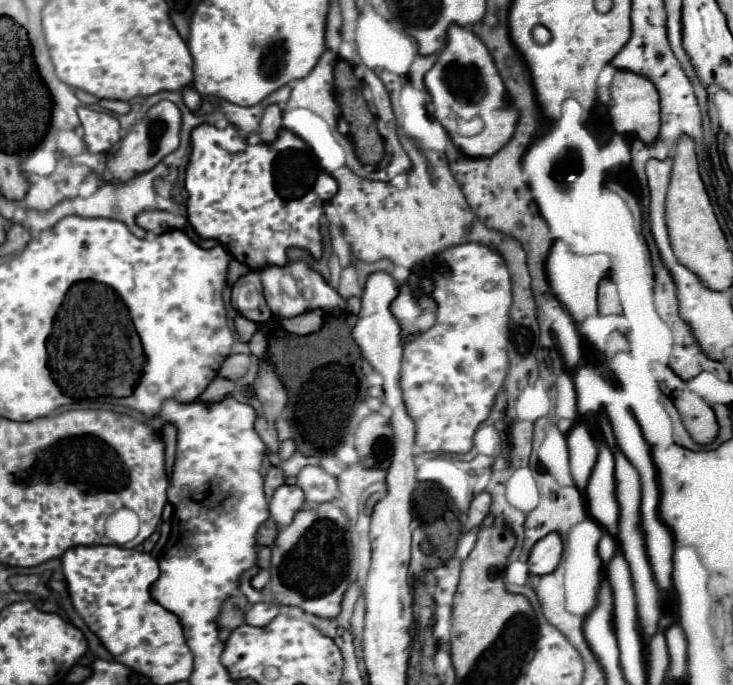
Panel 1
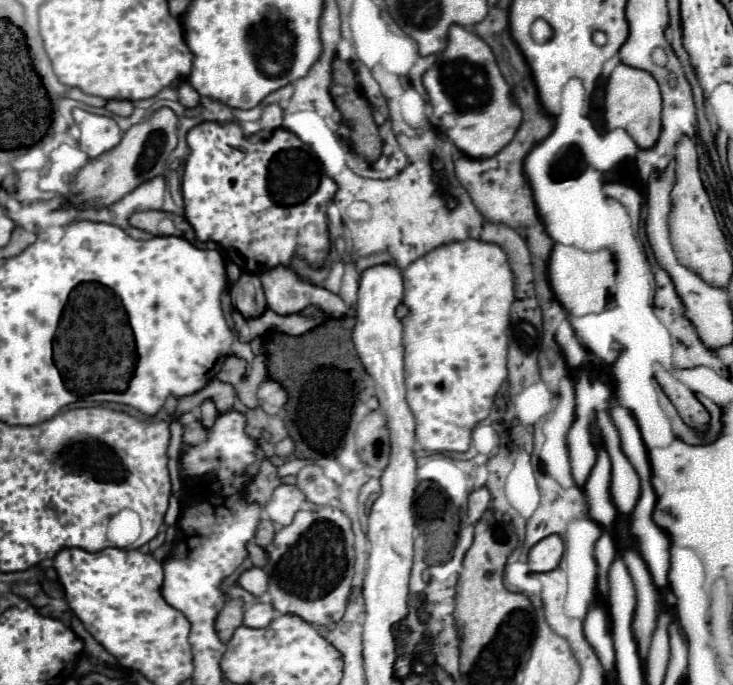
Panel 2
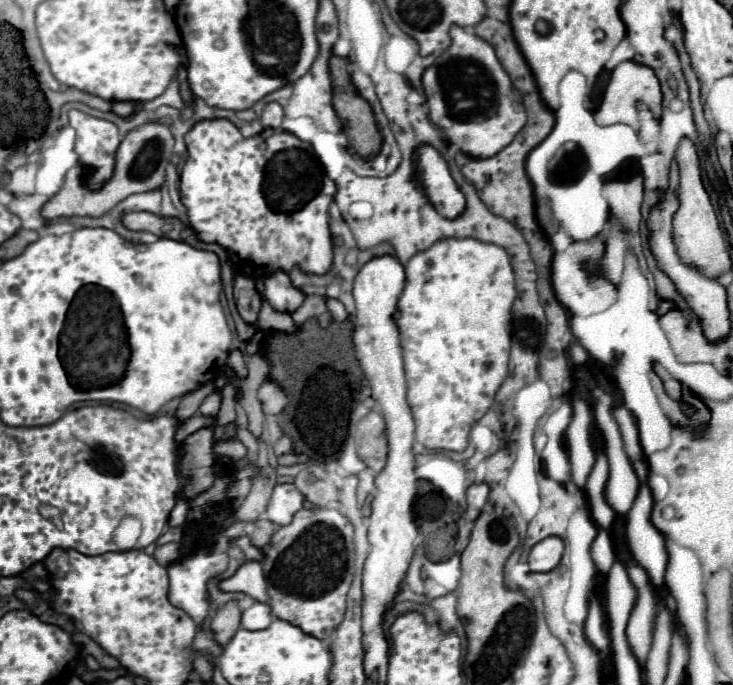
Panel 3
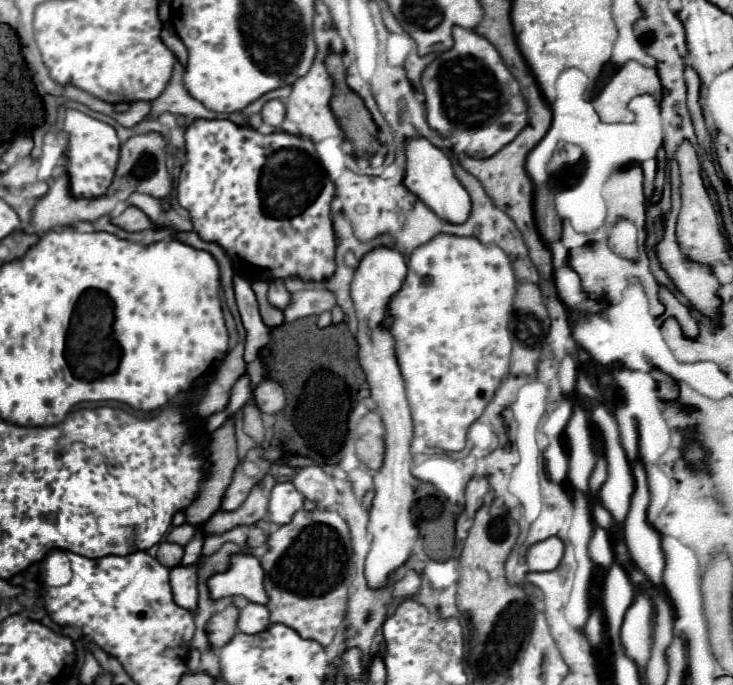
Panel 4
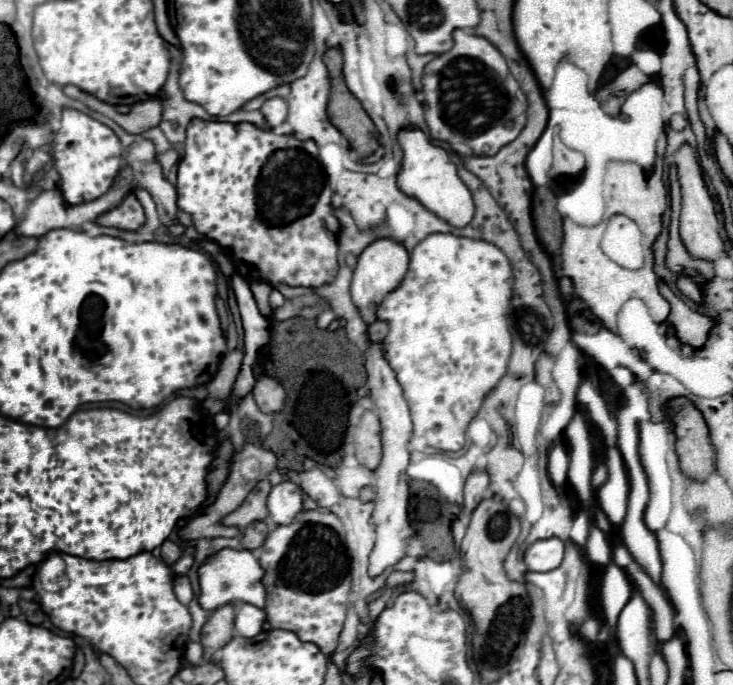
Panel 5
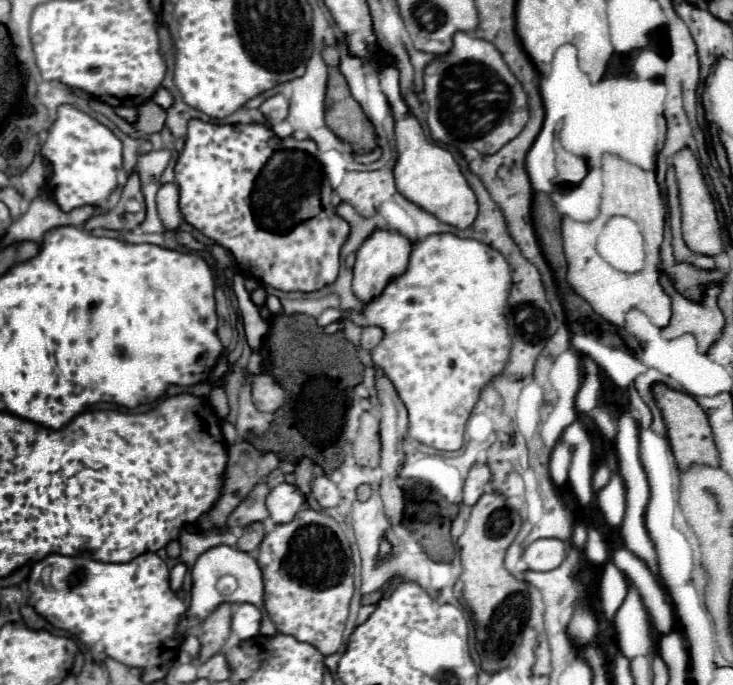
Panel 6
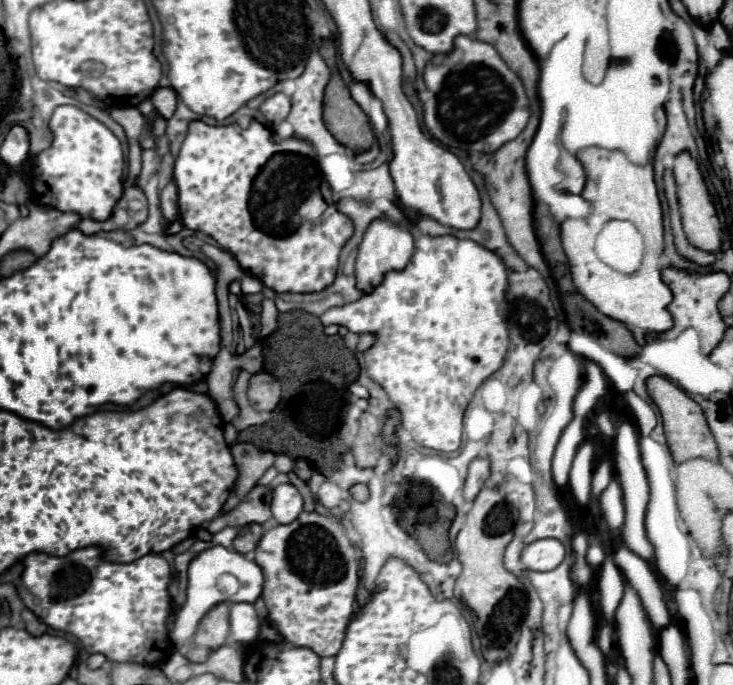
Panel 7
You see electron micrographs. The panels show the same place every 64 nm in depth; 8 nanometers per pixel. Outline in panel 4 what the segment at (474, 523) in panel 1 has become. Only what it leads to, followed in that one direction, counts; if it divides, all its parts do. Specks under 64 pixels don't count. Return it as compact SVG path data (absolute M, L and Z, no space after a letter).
M474 478L466 486L466 514L474 518L476 510L484 504L484 496L488 494L488 480L486 478Z

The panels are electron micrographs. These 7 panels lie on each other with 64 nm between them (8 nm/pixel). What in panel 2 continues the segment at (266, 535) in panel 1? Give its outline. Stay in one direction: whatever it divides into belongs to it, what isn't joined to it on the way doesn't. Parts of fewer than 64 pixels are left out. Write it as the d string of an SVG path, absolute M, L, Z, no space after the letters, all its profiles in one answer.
M262 520L262 522L258 524L258 530L256 530L256 536L254 536L254 542L256 542L258 546L266 548L266 546L272 542L272 536L274 536L274 534L276 534L274 524L272 524L270 520Z

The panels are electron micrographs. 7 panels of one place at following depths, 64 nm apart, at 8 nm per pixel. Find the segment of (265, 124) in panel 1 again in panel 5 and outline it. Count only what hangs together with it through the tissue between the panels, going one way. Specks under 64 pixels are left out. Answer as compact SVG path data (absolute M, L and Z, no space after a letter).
M270 98L270 100L264 102L264 106L260 108L260 112L264 114L266 122L274 128L274 126L278 126L278 124L282 124L286 120L288 106L286 106L284 98Z

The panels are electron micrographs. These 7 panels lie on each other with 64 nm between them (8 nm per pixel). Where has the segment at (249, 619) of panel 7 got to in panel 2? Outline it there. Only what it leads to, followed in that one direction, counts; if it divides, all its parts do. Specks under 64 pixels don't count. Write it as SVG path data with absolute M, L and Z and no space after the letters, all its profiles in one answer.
M256 602L254 606L250 606L250 608L244 612L244 626L264 628L264 626L268 626L276 616L278 616L278 612L272 608L272 604Z

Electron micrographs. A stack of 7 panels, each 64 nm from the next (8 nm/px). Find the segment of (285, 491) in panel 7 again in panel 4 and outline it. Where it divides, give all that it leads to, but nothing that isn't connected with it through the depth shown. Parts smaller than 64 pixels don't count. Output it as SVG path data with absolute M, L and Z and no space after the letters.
M282 482L272 488L268 504L268 520L274 524L288 524L292 516L302 510L304 496L294 488L292 482Z

